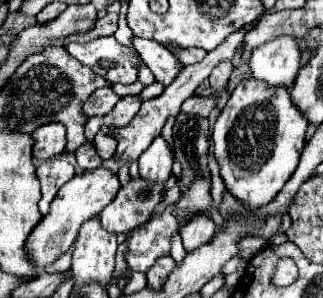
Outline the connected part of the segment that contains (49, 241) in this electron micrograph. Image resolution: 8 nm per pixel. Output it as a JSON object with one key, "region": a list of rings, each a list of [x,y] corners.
{"region":[[[103,166],[95,168],[95,170],[81,172],[71,182],[61,186],[55,200],[51,202],[51,212],[35,226],[35,230],[31,232],[31,236],[25,244],[25,250],[35,260],[37,268],[43,270],[43,266],[53,264],[61,254],[65,254],[73,246],[81,224],[87,222],[89,218],[97,216],[111,200],[115,200],[117,190],[119,190],[117,172],[107,170]]]}

